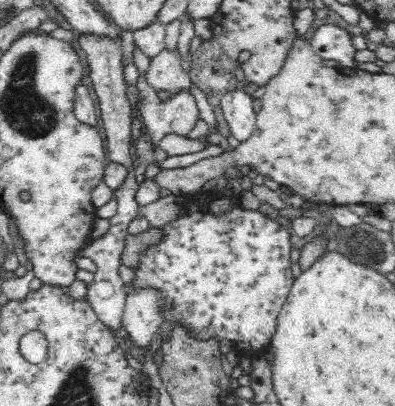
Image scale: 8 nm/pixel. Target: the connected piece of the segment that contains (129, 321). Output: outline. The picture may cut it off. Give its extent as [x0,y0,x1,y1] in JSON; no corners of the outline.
[123,290,163,350]

